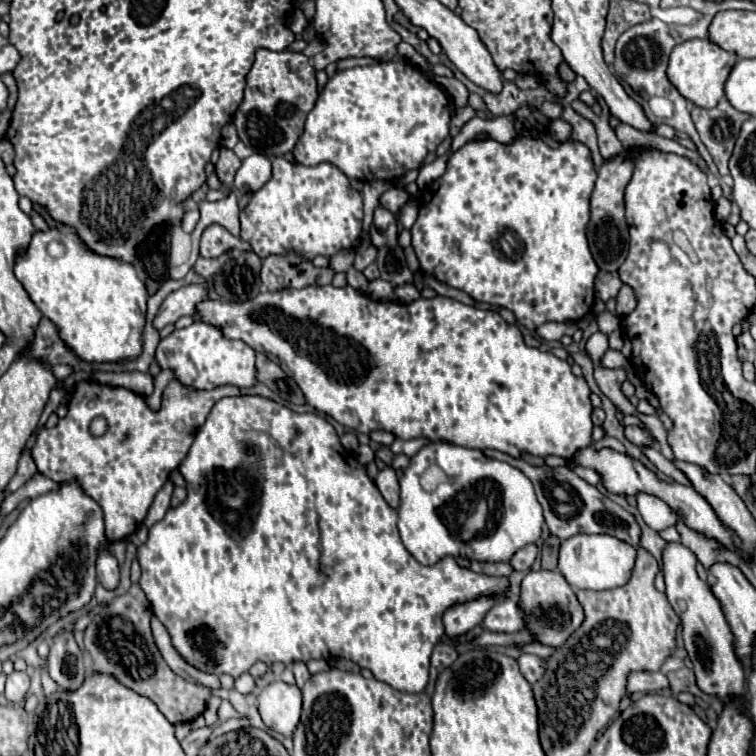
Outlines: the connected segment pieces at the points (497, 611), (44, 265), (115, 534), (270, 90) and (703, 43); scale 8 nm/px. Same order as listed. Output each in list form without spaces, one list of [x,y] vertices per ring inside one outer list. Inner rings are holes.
[[[514,572],[510,576],[512,588],[508,592],[508,596],[500,602],[494,604],[494,608],[486,614],[486,620],[482,622],[482,626],[490,632],[518,632],[522,628],[526,628],[524,622],[524,612],[520,608],[520,576],[522,572]]]
[[[50,228],[48,232],[36,232],[26,250],[26,256],[16,258],[16,278],[30,294],[36,308],[58,328],[64,344],[84,362],[132,362],[142,354],[142,332],[146,326],[146,300],[148,292],[144,282],[138,278],[136,268],[118,260],[106,260],[86,252],[86,246],[74,234],[60,234]],[[54,242],[64,244],[64,256],[54,258]]]
[[[94,380],[80,382],[68,404],[68,416],[62,418],[56,428],[40,430],[32,446],[32,456],[38,472],[54,482],[66,480],[66,476],[78,476],[78,480],[82,480],[82,488],[86,488],[104,510],[106,538],[116,542],[130,536],[142,524],[154,496],[170,472],[186,458],[196,430],[206,422],[212,406],[224,396],[240,394],[238,388],[230,386],[194,392],[172,380],[162,394],[160,412],[152,412],[144,404],[144,398],[132,390],[102,386]],[[96,416],[108,420],[108,432],[100,438],[94,438],[88,430]]]
[[[256,50],[256,60],[246,76],[244,100],[234,114],[234,124],[240,140],[258,154],[284,156],[304,132],[304,120],[318,98],[316,76],[310,60],[302,52],[272,52]]]
[[[710,38],[704,40],[686,40],[678,44],[670,54],[668,78],[680,90],[680,94],[692,100],[700,108],[714,108],[724,98],[724,84],[730,76],[730,70],[738,62],[734,52],[728,52],[714,44]]]

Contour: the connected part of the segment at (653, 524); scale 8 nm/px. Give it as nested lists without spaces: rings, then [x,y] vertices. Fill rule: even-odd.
[[[638,492],[636,504],[638,504],[638,512],[644,518],[644,522],[656,532],[660,532],[668,526],[674,526],[676,520],[678,520],[678,514],[664,500],[660,500],[654,494]]]

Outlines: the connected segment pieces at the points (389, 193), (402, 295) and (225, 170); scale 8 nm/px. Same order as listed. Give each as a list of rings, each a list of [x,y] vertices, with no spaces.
[[[390,188],[382,194],[380,198],[380,206],[384,208],[390,208],[390,212],[398,214],[402,210],[404,204],[408,204],[412,200],[412,194],[406,192],[406,190],[398,190],[398,188]]]
[[[404,284],[404,286],[398,286],[394,288],[394,296],[400,304],[410,304],[414,300],[420,298],[420,292],[416,290],[416,286],[410,286],[410,284]]]
[[[222,150],[220,160],[216,162],[216,176],[224,186],[232,186],[238,168],[240,168],[240,160],[236,158],[236,154],[232,150]]]

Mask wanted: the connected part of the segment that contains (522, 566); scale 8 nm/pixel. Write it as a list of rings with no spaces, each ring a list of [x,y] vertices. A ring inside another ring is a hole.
[[[528,544],[526,548],[522,548],[522,550],[518,550],[518,552],[514,554],[514,560],[510,560],[510,564],[514,566],[514,570],[524,570],[524,572],[528,572],[530,566],[534,564],[536,556],[538,556],[538,546],[536,546],[536,544]]]

